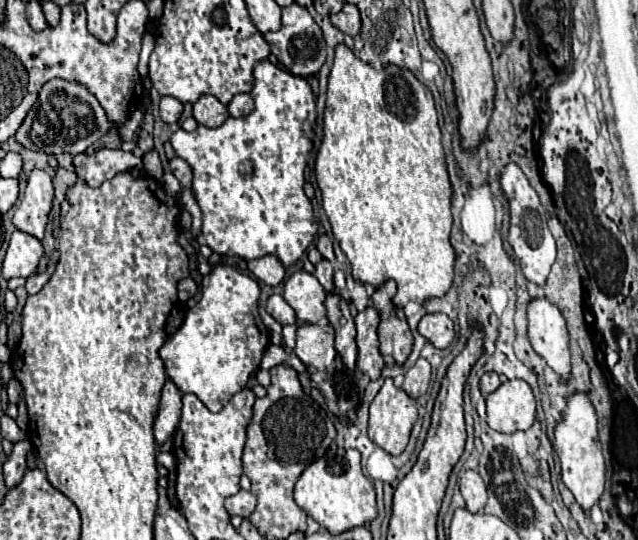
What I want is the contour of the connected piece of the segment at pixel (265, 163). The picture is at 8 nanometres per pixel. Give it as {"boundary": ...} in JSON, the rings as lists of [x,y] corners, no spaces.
{"boundary":[[[261,60],[255,64],[253,68],[253,90],[249,92],[253,102],[255,102],[255,108],[251,114],[243,116],[243,118],[227,118],[221,126],[217,128],[207,128],[207,126],[197,126],[193,132],[185,132],[183,128],[179,128],[177,132],[173,132],[171,136],[171,144],[173,144],[173,150],[179,158],[183,158],[191,170],[193,170],[193,194],[195,194],[195,200],[203,212],[203,226],[201,226],[201,232],[197,236],[197,242],[199,244],[207,244],[213,252],[221,254],[221,256],[241,256],[245,260],[253,260],[253,258],[263,258],[263,256],[277,256],[279,262],[283,266],[291,266],[295,264],[303,252],[307,250],[307,246],[315,240],[317,236],[317,230],[319,230],[319,224],[317,224],[317,218],[313,214],[313,208],[311,208],[311,202],[309,198],[305,196],[303,192],[303,184],[305,184],[305,166],[307,166],[307,154],[309,150],[313,148],[313,138],[315,138],[315,132],[313,132],[313,124],[317,120],[317,110],[315,110],[315,96],[311,92],[311,86],[305,78],[301,76],[293,76],[291,72],[285,72],[285,68],[281,66],[275,66],[271,64],[269,60]]]}

